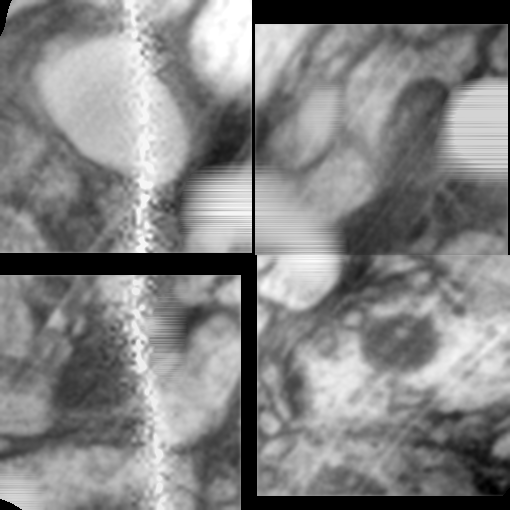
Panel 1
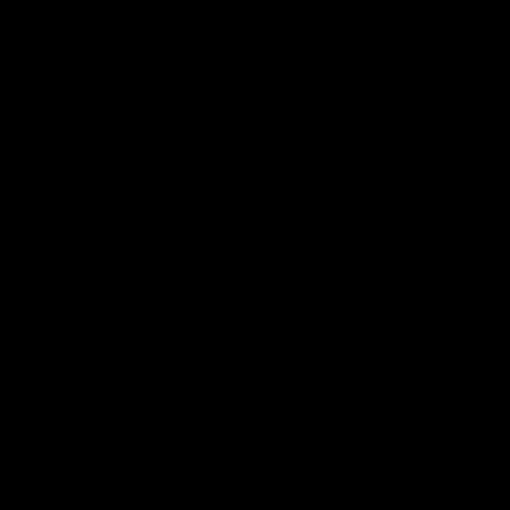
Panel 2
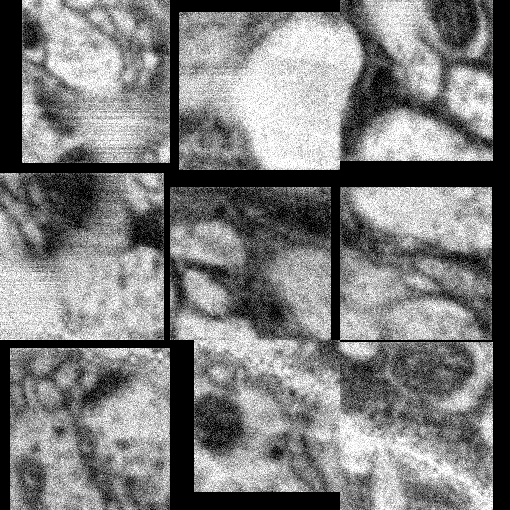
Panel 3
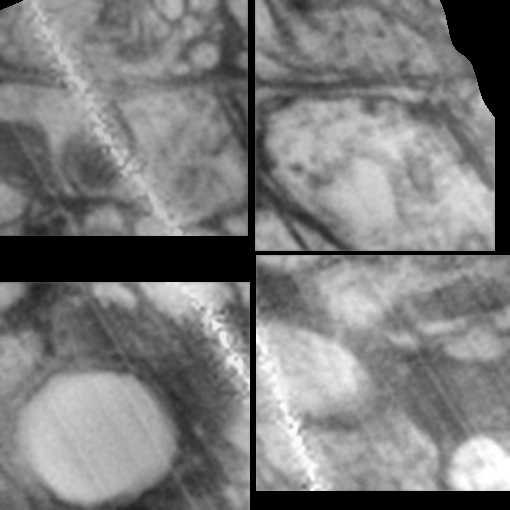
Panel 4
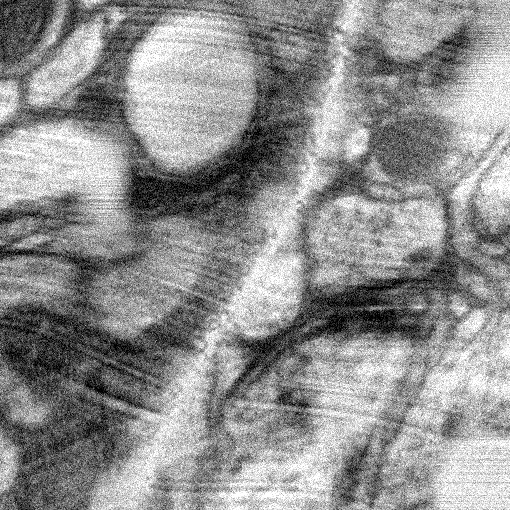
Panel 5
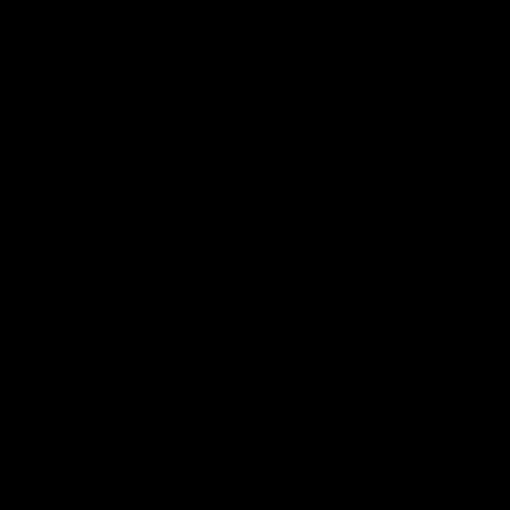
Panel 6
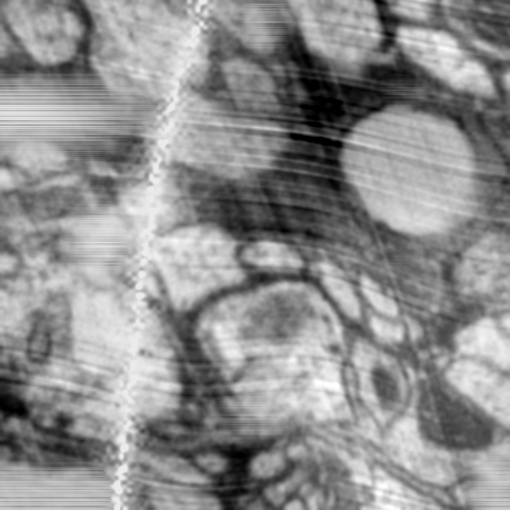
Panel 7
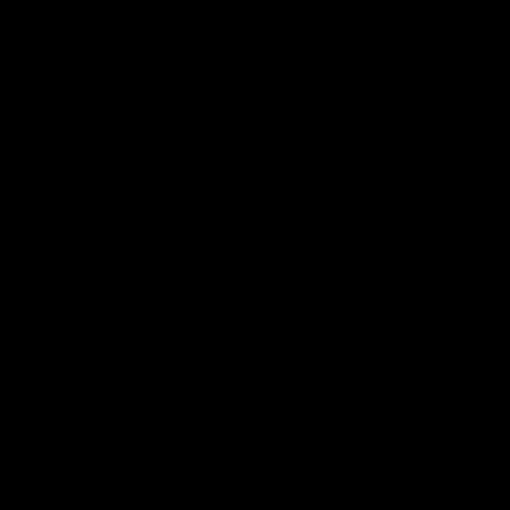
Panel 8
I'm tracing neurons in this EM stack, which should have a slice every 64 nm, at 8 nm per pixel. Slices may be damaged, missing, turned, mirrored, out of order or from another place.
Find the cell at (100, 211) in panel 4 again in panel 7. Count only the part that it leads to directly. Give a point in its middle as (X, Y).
(384, 333)

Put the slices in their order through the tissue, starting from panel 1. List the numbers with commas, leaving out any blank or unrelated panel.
1, 3, 5, 4, 7

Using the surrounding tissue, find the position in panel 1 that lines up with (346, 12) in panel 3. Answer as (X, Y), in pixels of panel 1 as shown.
(84, 27)

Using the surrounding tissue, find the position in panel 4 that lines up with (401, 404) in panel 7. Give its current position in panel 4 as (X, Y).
(74, 153)

